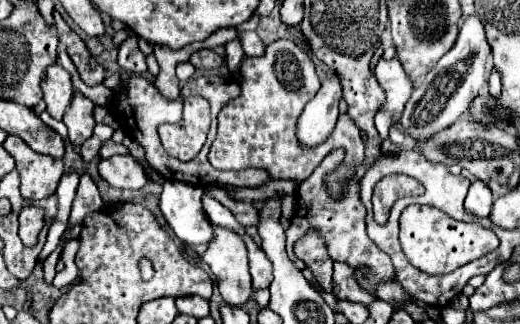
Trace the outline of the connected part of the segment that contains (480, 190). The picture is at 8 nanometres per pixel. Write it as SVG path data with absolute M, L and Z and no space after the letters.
M476 180L468 190L464 206L470 214L474 214L478 218L490 216L490 210L492 210L492 192L490 192L490 188L486 188L486 184Z

